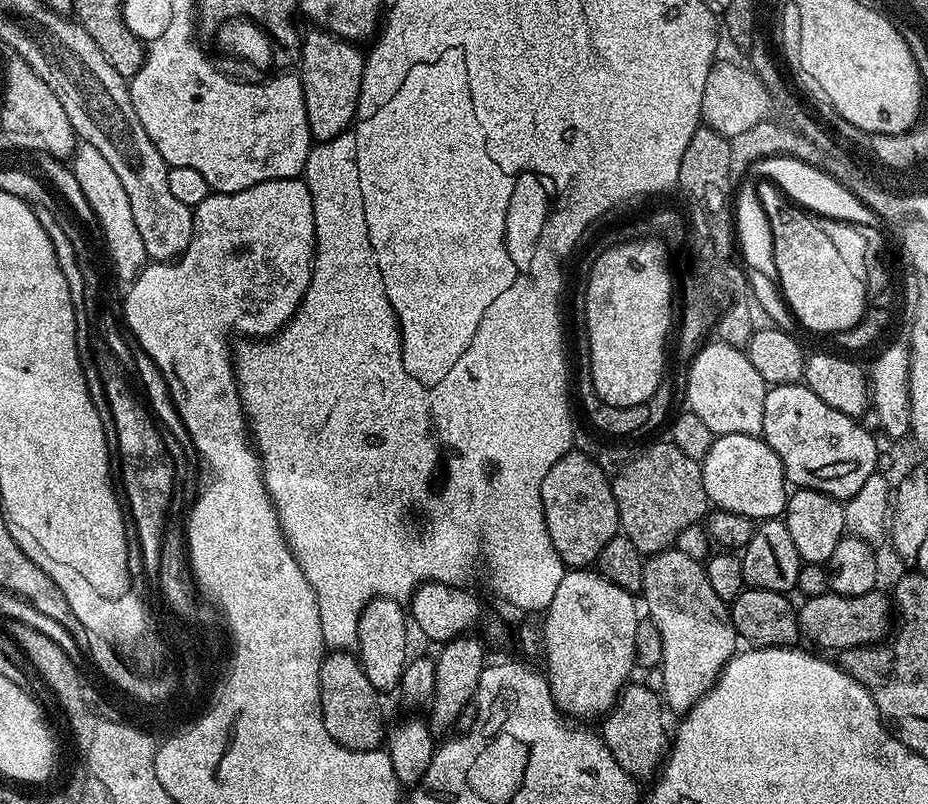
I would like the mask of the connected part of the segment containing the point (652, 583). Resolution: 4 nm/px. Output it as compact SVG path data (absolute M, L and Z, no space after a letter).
M675 546L644 560L642 604L646 609L647 619L651 620L658 634L662 634L662 662L658 675L664 683L663 703L669 709L672 707L676 714L683 714L711 690L721 668L724 668L729 658L735 656L738 651L738 637L732 613L726 601L718 598L718 594L714 594L714 589L710 587L707 567L701 561L680 552Z

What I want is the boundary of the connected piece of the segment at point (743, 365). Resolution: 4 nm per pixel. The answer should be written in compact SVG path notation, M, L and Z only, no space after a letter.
M705 343L696 353L688 368L688 404L687 407L716 436L726 434L750 434L760 436L762 433L762 410L766 385L762 374L750 366L747 355L741 349L726 343Z

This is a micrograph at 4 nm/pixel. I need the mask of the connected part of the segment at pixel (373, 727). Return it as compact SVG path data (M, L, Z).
M332 650L325 655L320 664L318 686L320 687L322 722L326 722L326 730L330 730L330 738L334 738L351 752L374 752L385 743L386 727L384 728L384 712L380 709L381 693L370 684L362 664L351 651Z

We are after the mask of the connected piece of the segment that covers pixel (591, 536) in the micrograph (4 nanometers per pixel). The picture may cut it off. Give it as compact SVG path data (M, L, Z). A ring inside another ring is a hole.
M575 450L558 458L542 482L542 506L550 542L569 569L588 568L600 559L606 542L620 532L618 506L612 493L612 480L586 454Z

